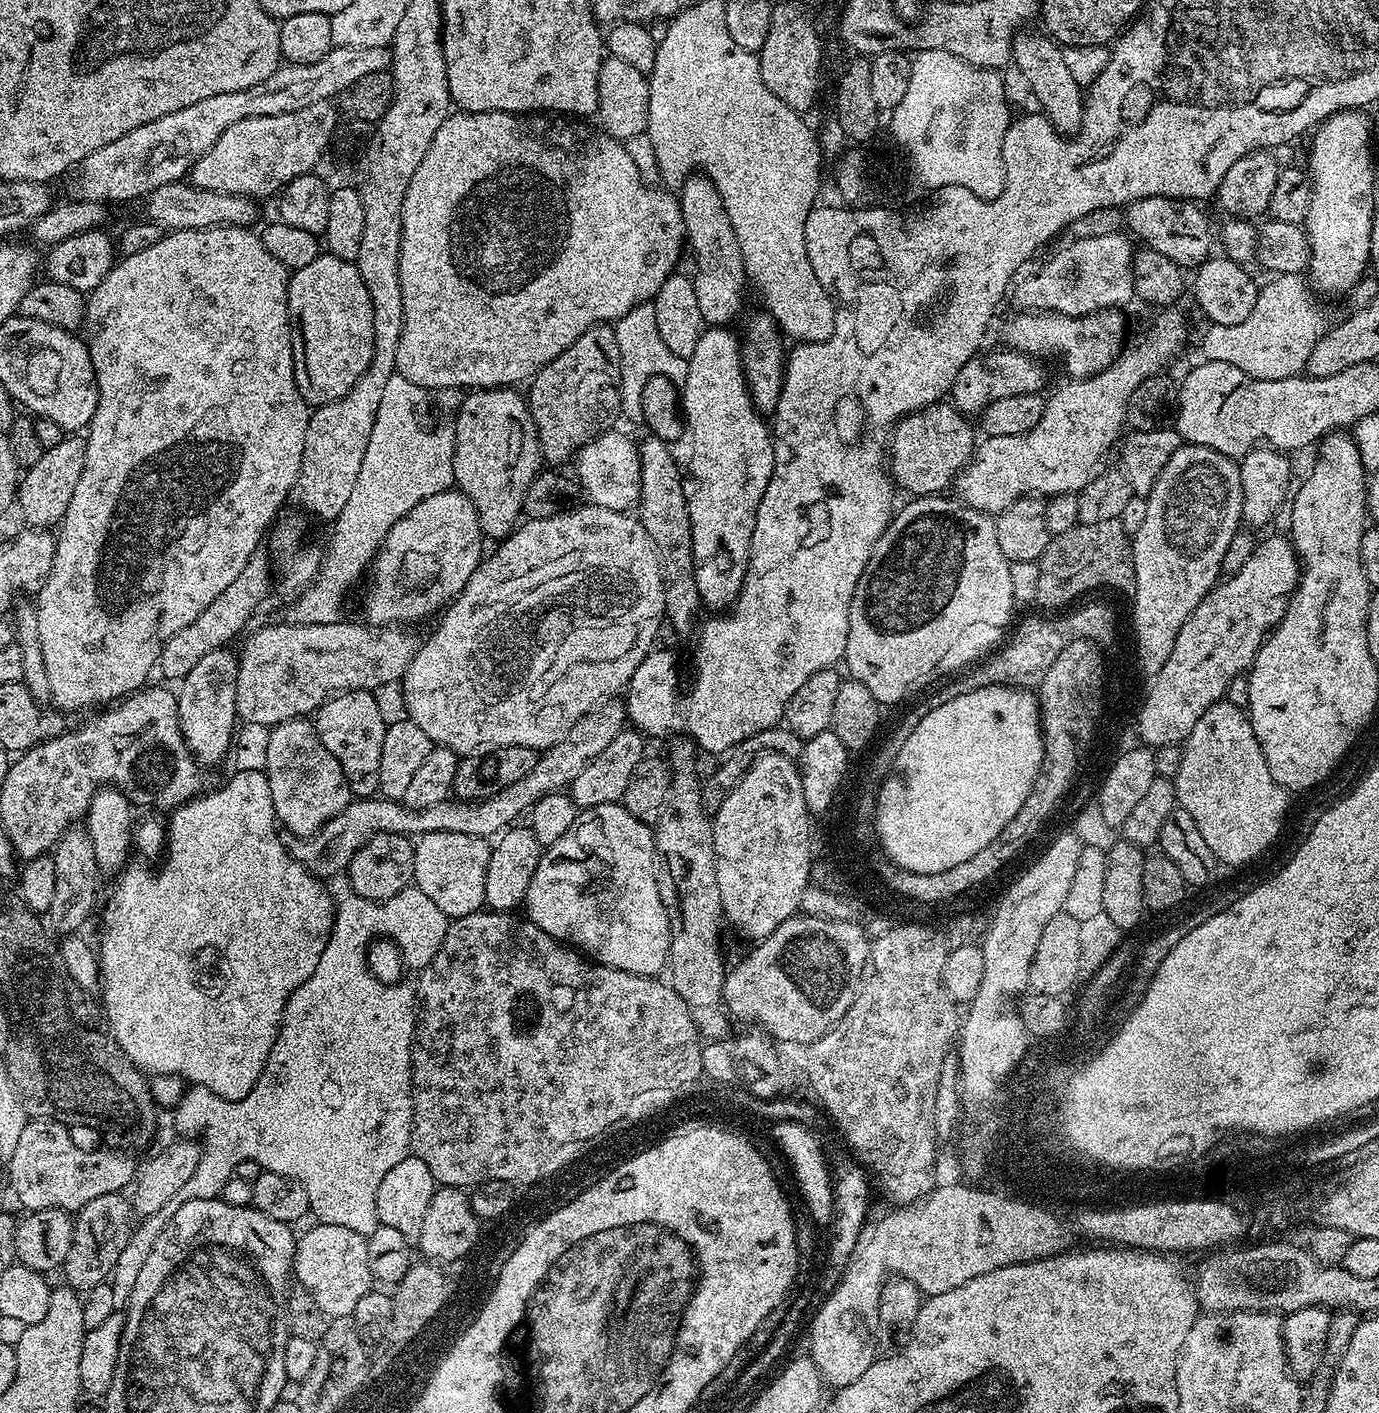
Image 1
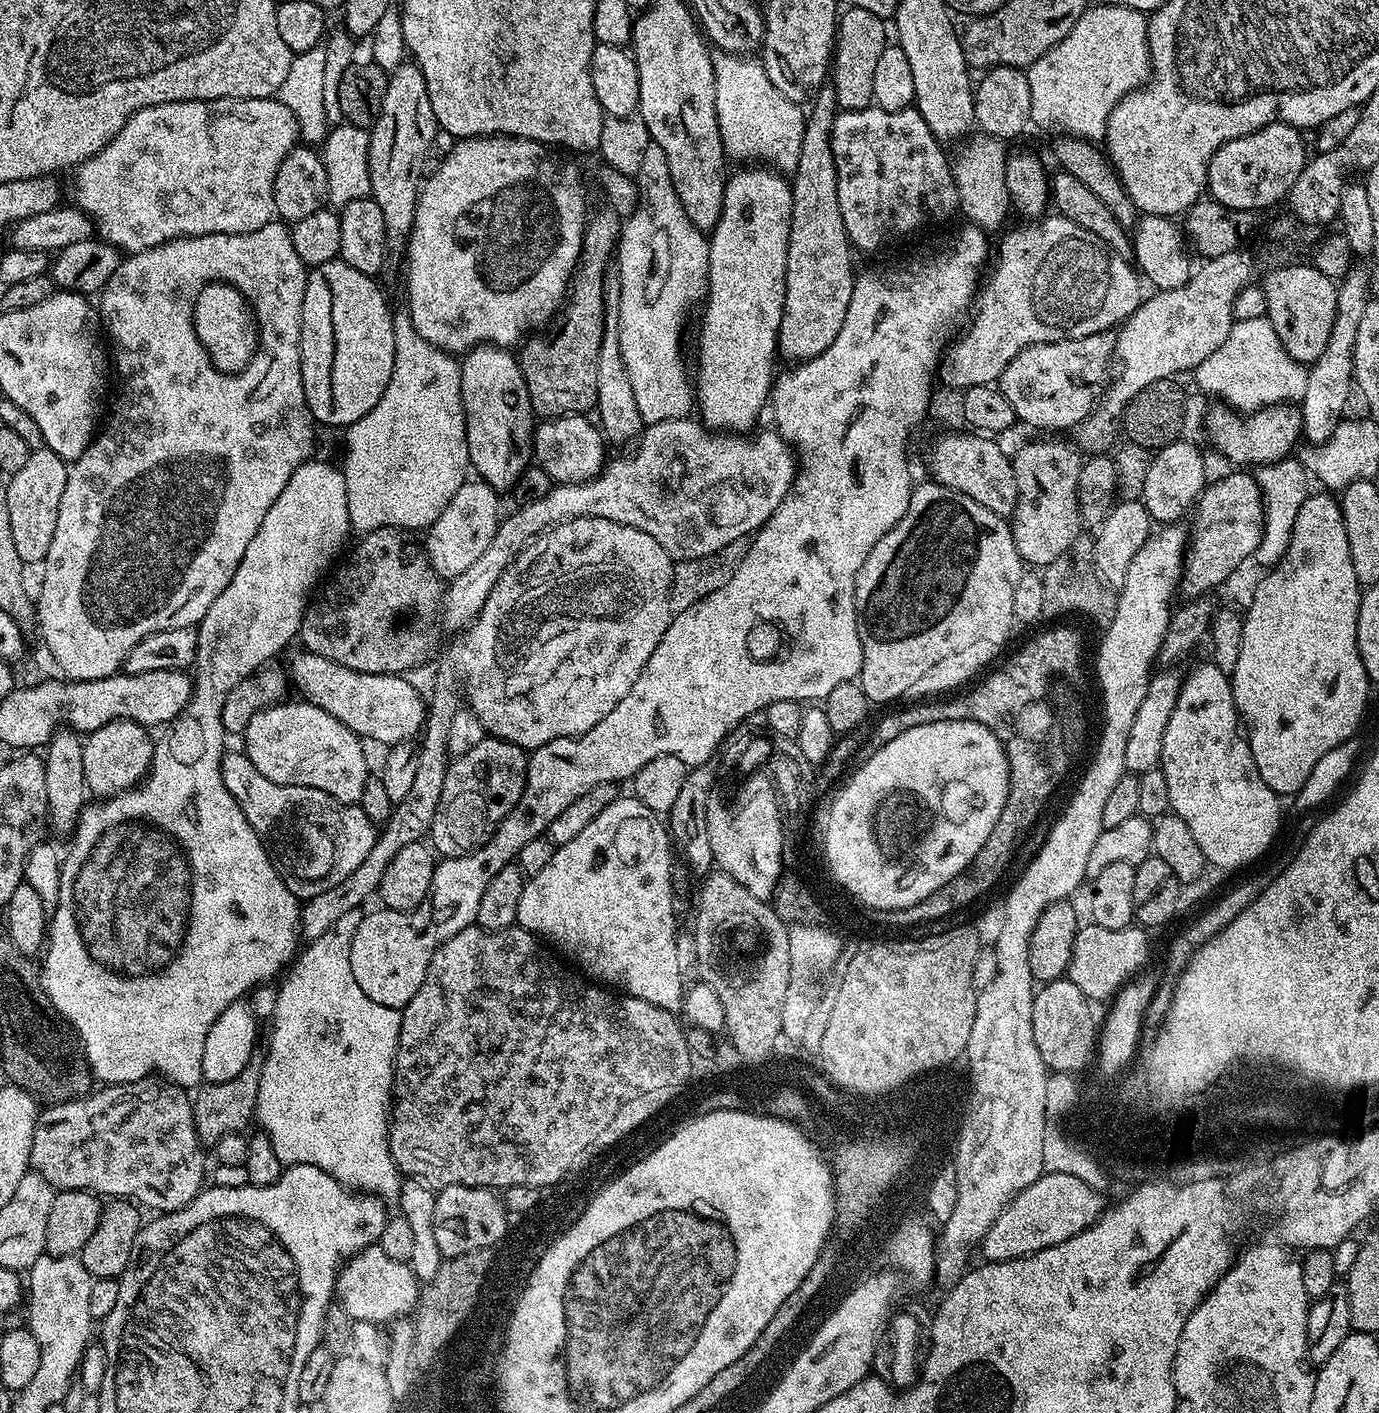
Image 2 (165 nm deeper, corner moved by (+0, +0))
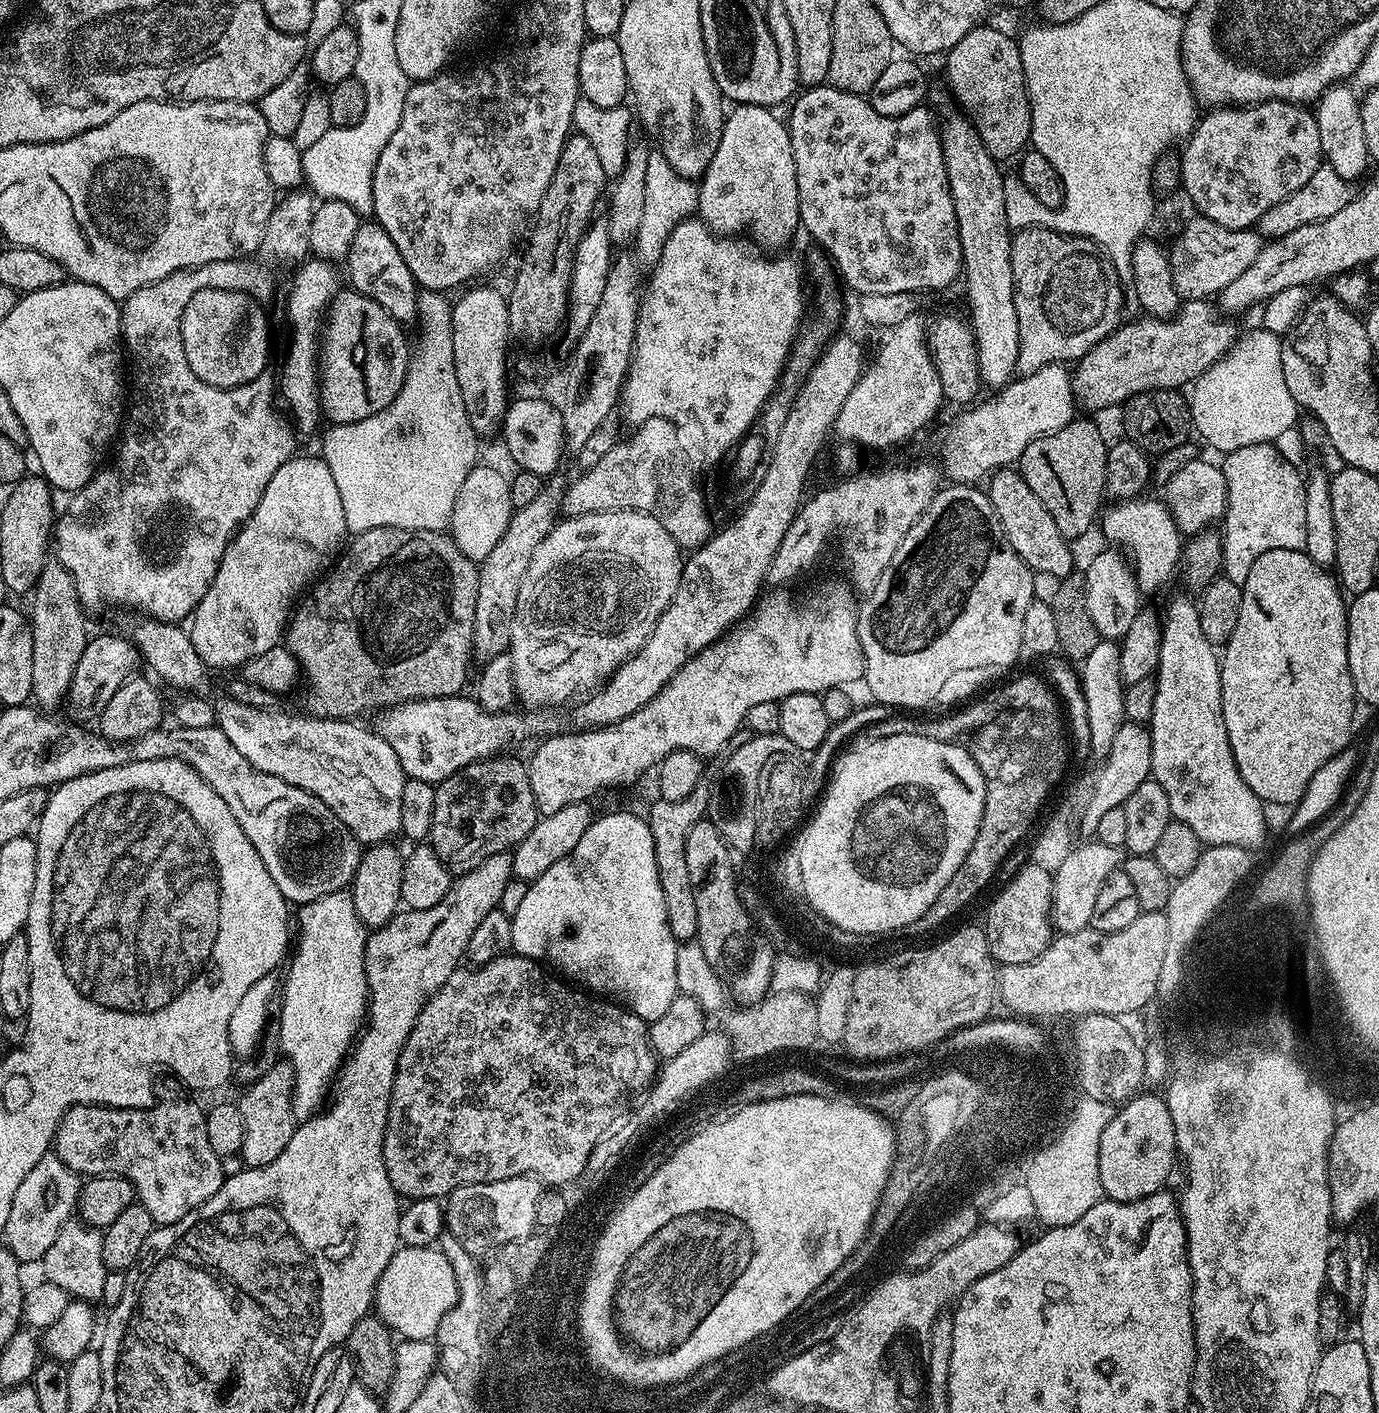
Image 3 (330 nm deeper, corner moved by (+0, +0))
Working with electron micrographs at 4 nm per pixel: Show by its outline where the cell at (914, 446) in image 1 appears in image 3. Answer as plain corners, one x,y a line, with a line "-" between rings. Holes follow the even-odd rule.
1012,468
997,469
986,486
988,499
995,508
996,517
1006,534
1010,546
1035,573
1050,574
1061,580
1073,573
1074,558
1068,548
1067,539
1062,536
1054,518
1038,496
1027,486
1024,476
-
991,481
991,482
990,482

